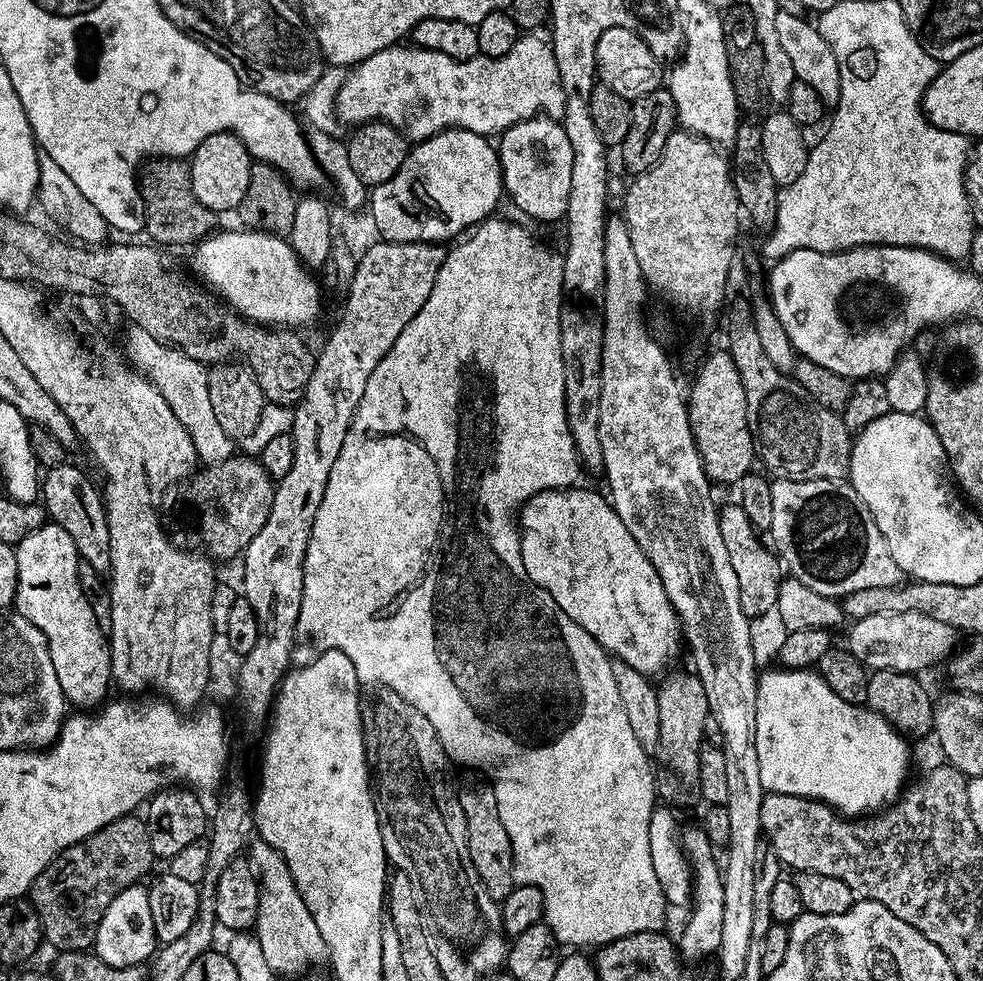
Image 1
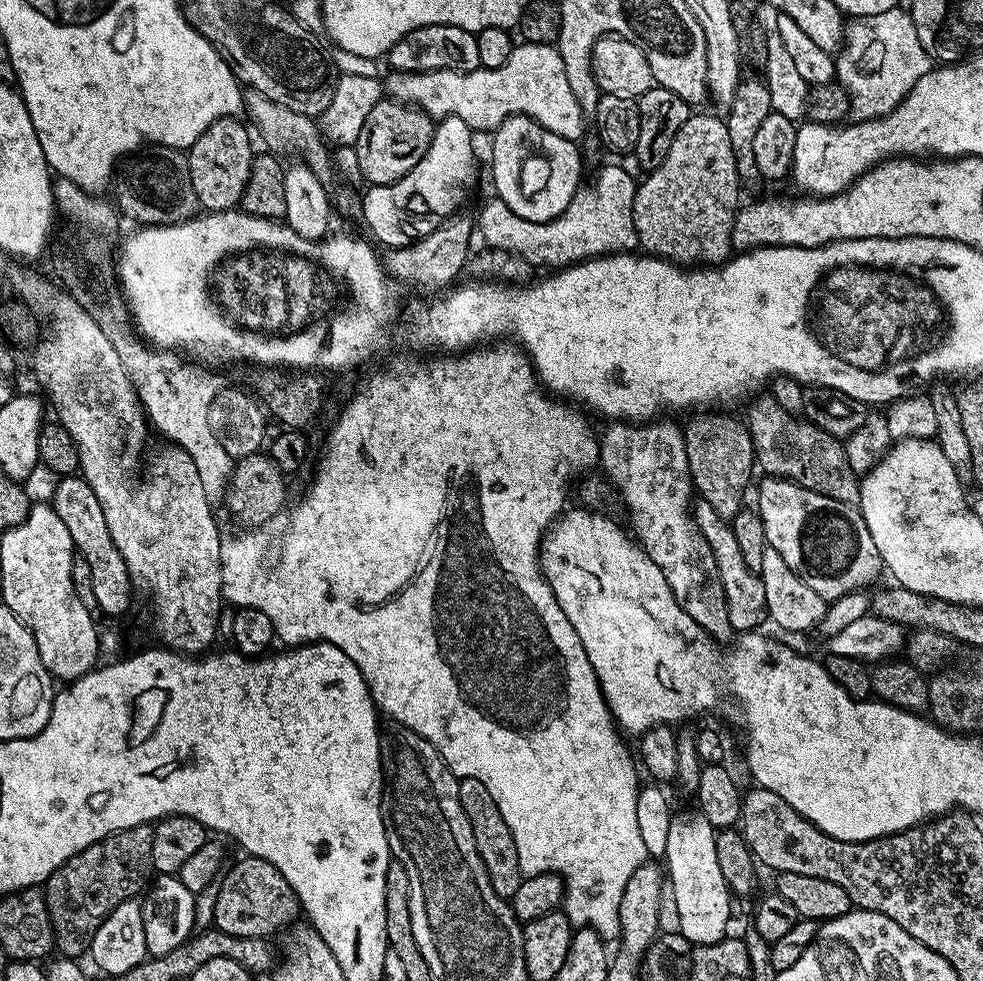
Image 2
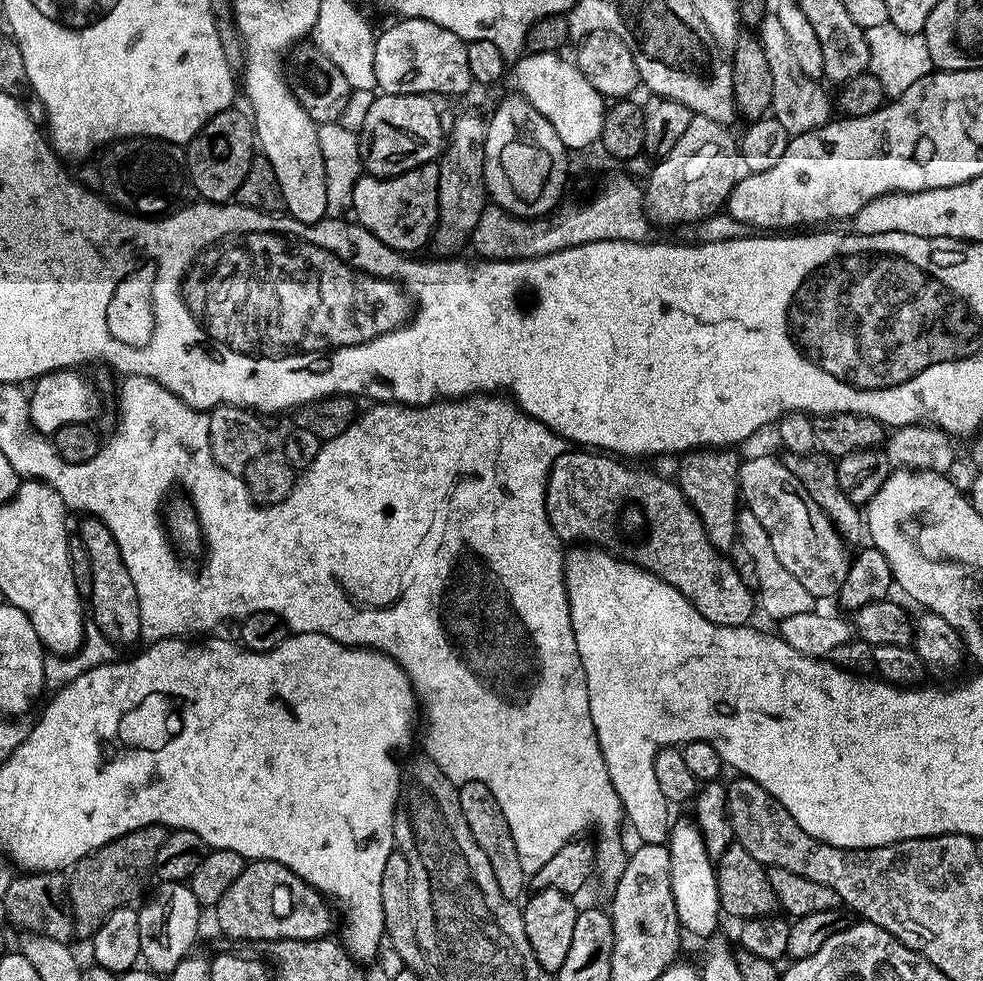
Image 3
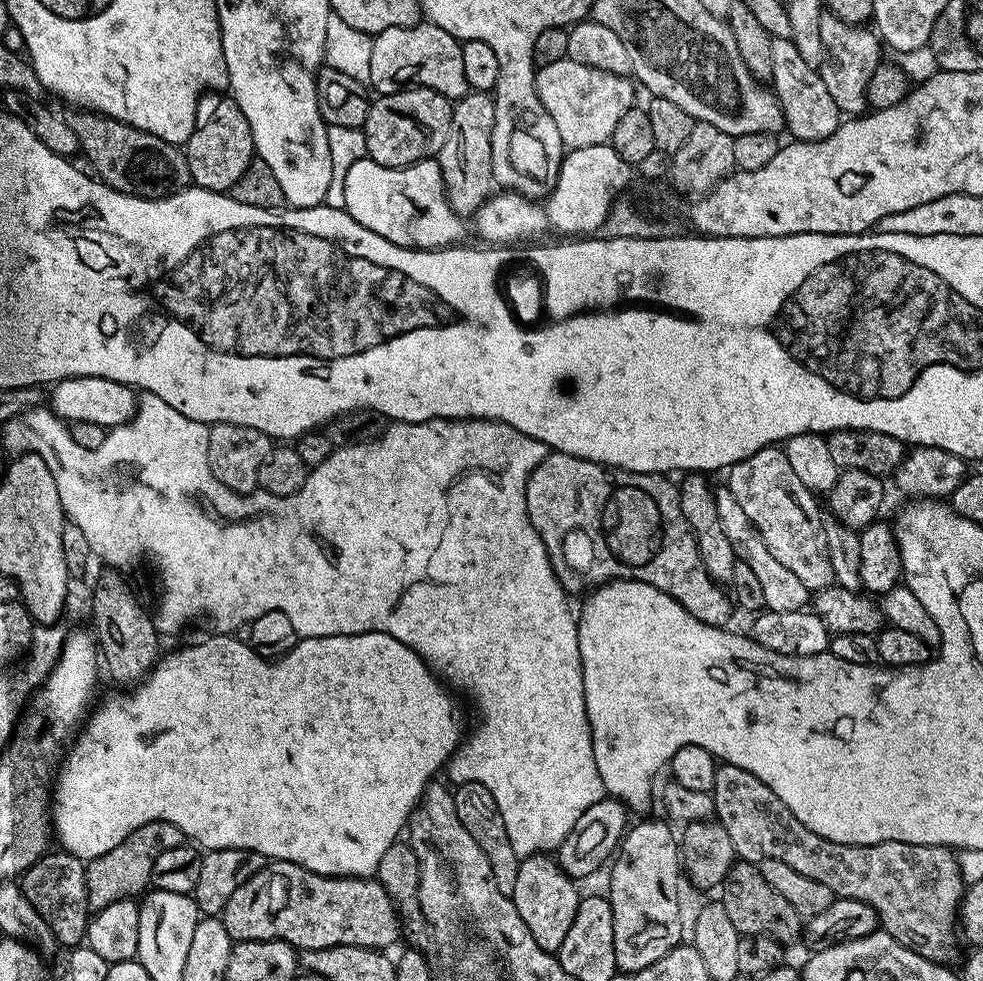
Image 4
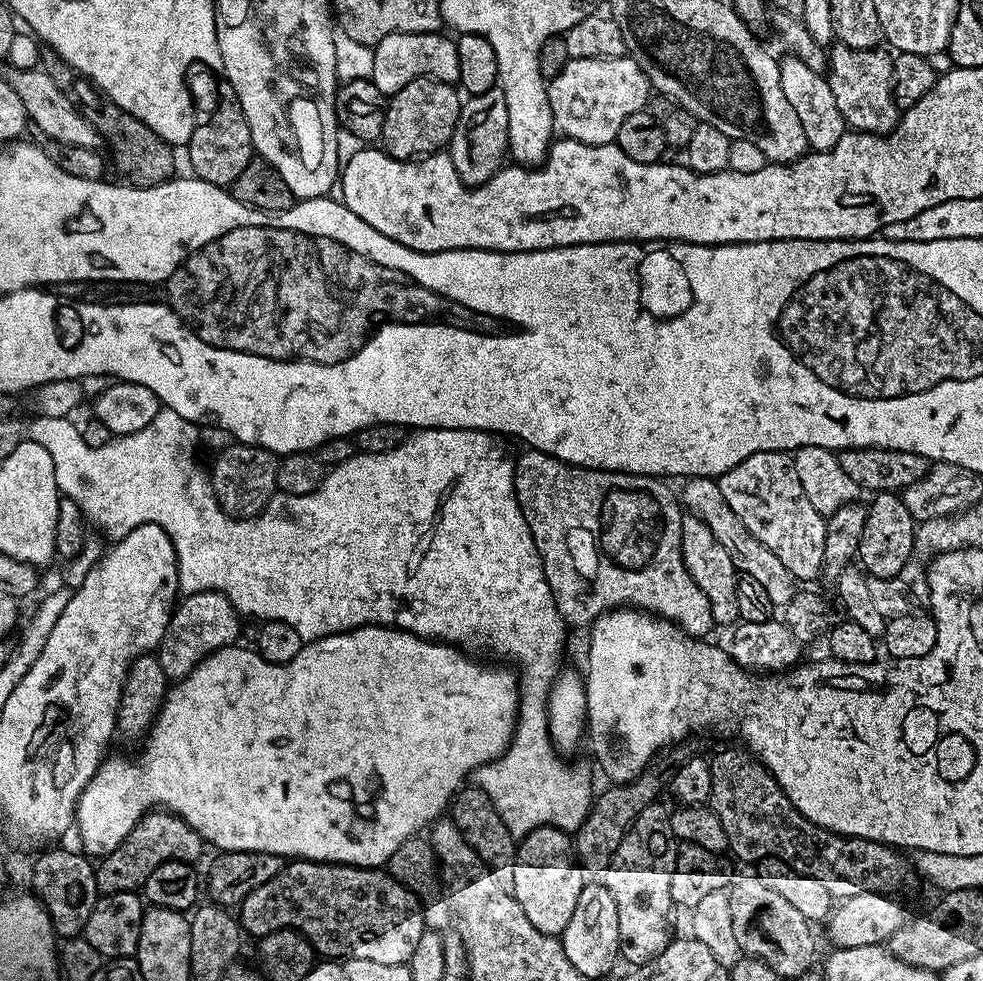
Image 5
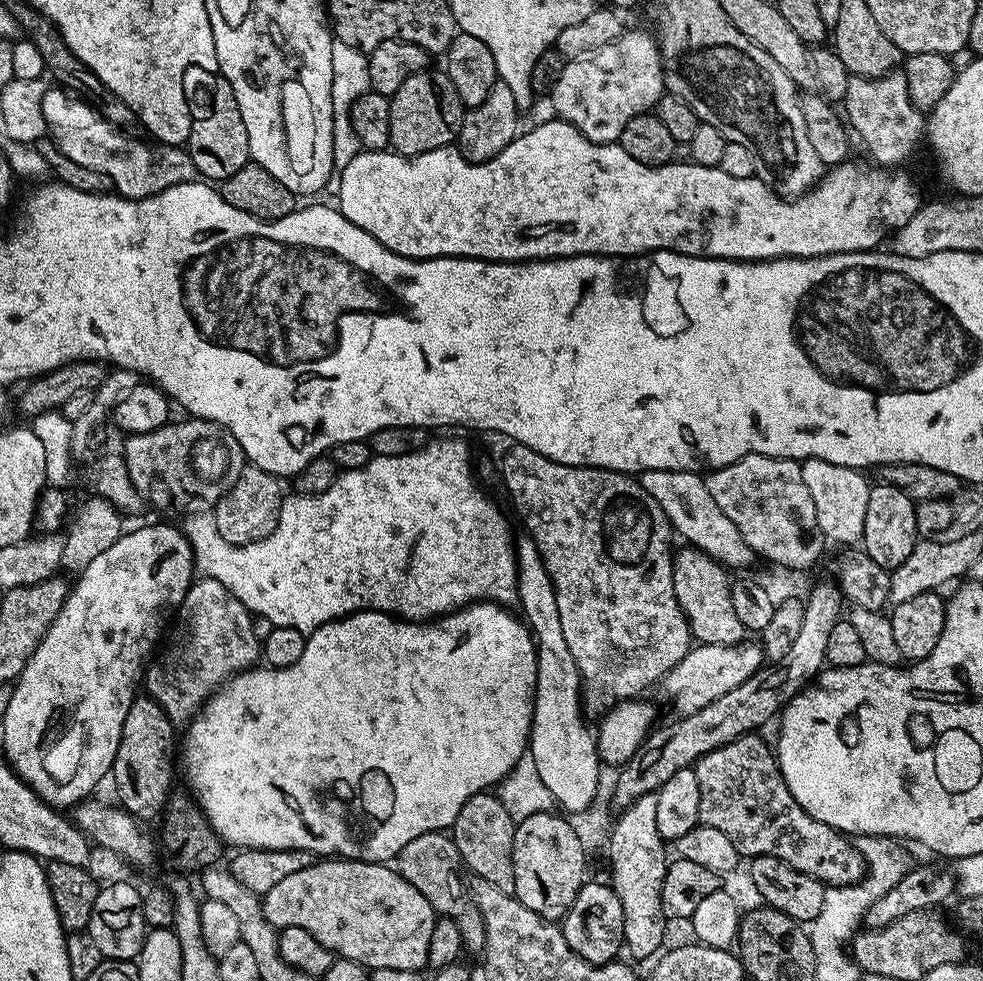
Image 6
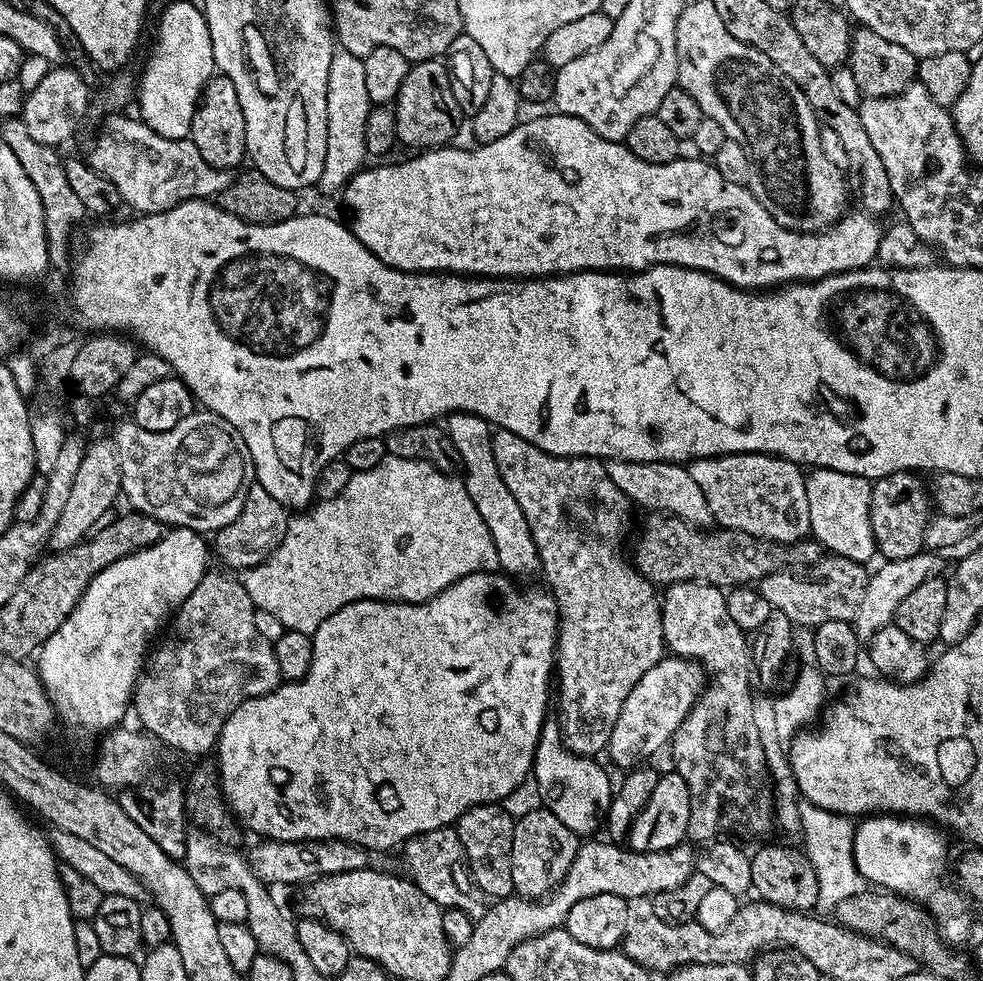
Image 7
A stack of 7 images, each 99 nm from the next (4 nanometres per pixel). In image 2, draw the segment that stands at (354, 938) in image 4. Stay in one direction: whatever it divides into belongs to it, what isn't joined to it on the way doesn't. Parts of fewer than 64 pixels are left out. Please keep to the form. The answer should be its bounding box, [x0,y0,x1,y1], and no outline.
[214,855,302,938]

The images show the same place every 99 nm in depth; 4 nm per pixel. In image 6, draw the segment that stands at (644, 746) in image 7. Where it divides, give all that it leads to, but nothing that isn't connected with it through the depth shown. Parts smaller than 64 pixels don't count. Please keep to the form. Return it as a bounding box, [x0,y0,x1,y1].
[662,643,765,716]

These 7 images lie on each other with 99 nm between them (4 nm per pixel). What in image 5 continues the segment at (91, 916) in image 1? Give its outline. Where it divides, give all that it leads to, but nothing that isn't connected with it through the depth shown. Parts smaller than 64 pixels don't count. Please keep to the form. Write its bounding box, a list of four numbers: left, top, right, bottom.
[95,810,206,896]

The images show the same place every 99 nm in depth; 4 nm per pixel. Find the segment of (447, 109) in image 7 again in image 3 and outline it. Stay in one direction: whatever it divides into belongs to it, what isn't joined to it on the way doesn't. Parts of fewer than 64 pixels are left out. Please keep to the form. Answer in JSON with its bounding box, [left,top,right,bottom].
[358,94,446,178]

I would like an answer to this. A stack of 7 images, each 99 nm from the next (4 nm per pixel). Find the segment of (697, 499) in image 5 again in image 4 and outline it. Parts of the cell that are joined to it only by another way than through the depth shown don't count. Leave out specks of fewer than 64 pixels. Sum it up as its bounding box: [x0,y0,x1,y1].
[715,486,810,612]

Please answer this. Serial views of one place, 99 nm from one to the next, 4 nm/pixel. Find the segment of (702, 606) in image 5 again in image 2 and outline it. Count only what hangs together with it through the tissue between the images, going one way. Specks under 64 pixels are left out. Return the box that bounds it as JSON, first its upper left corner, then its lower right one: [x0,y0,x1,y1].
[694,499,768,634]

